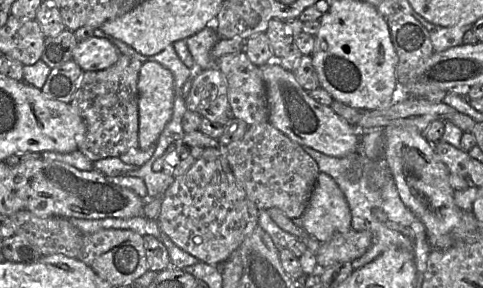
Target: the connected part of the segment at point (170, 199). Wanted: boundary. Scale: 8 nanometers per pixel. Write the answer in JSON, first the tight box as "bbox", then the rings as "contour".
{"bbox":[157,147,259,266],"contour":[[[225,147],[208,148],[182,176],[176,177],[162,198],[157,219],[171,241],[201,262],[221,266],[258,226],[259,213],[236,181]]]}

